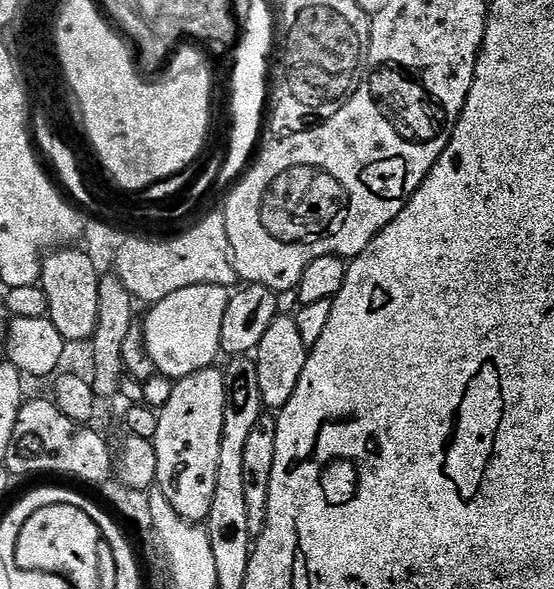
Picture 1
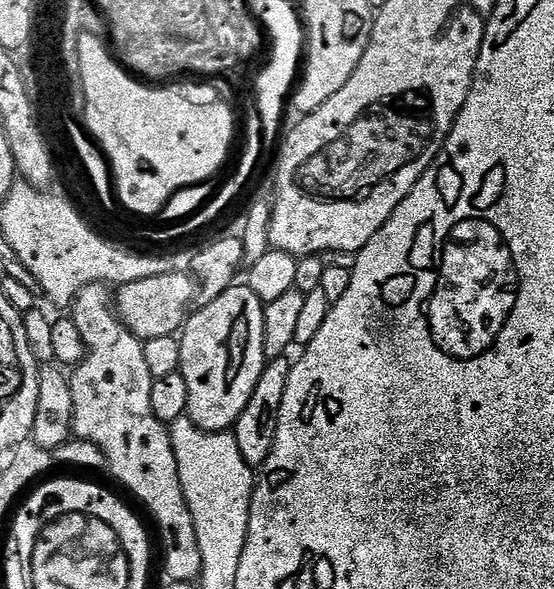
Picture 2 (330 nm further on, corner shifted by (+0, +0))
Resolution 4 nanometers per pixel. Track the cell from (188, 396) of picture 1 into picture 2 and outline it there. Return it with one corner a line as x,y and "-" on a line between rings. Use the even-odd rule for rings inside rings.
233,286
222,294
222,298
214,298
214,302
205,308
196,308
185,320
178,336
182,350
179,372
182,378
186,378
186,391
190,394
186,414
202,430
227,432
235,425
242,410
246,410
246,402
250,402
250,394
254,394
254,386
258,386
258,378
262,378
266,363
262,346
264,306
254,290
247,286

